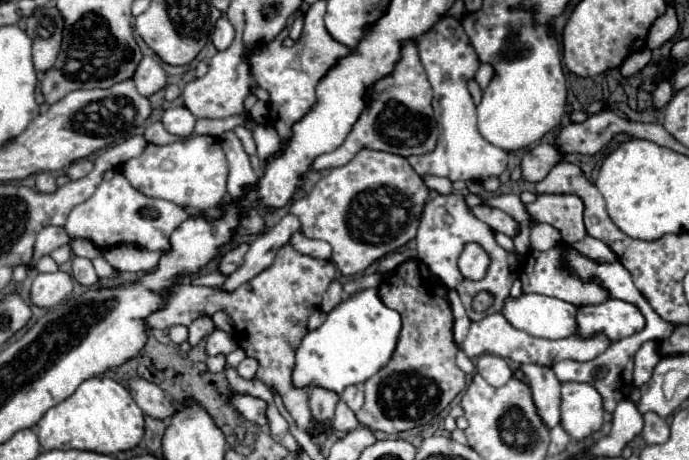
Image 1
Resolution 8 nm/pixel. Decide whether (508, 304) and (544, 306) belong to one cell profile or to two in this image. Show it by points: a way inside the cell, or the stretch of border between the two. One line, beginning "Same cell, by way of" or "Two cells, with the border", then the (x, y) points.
Same cell, by way of (526, 306)

